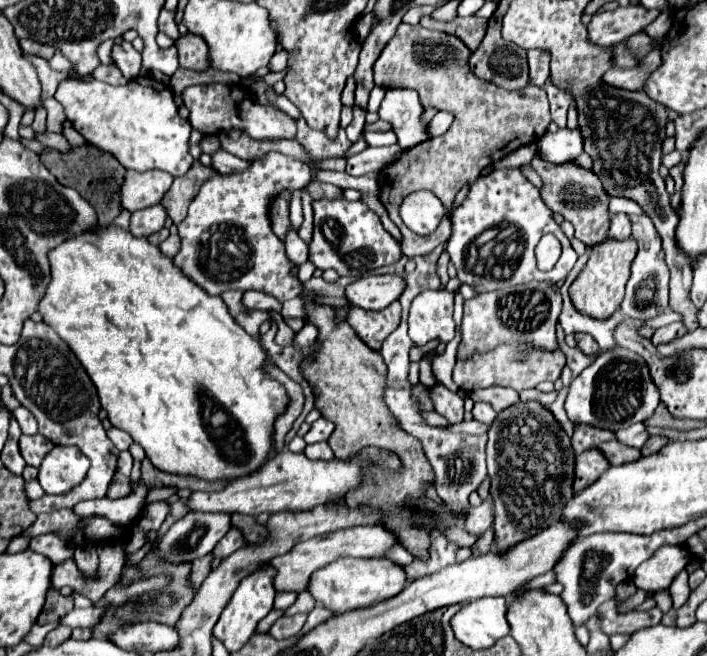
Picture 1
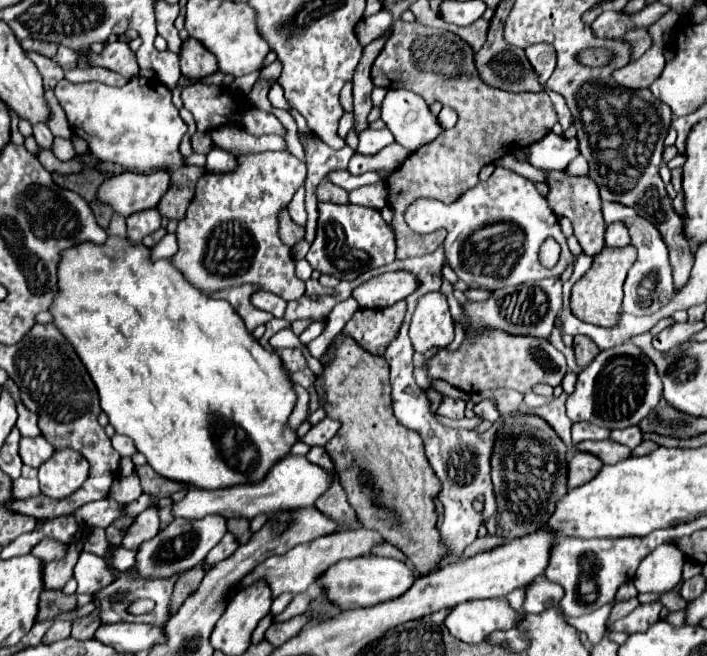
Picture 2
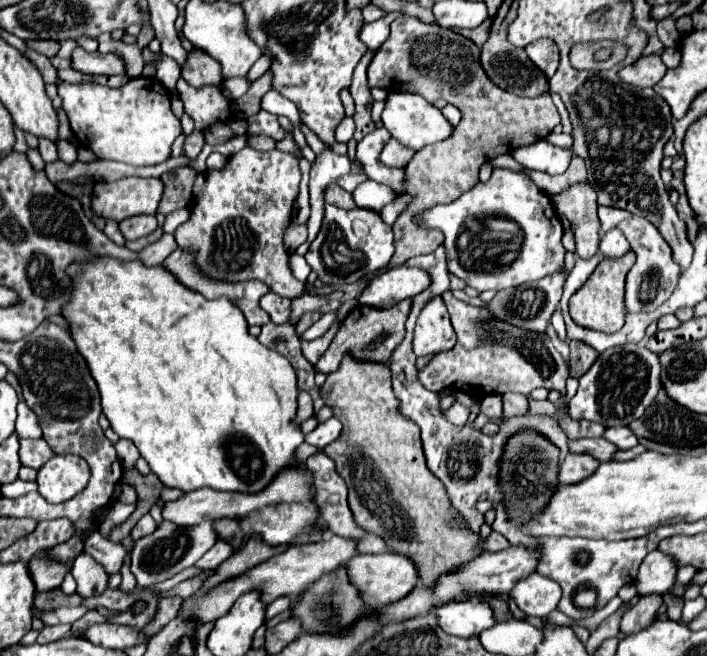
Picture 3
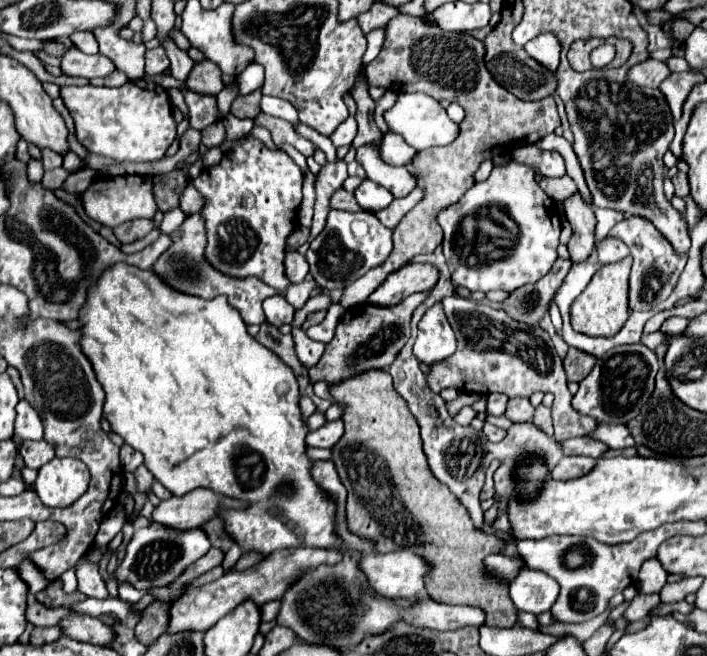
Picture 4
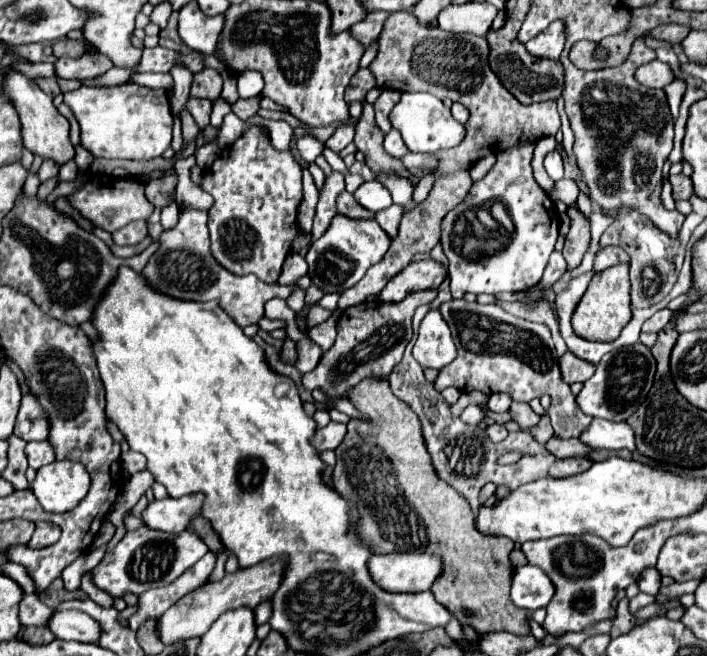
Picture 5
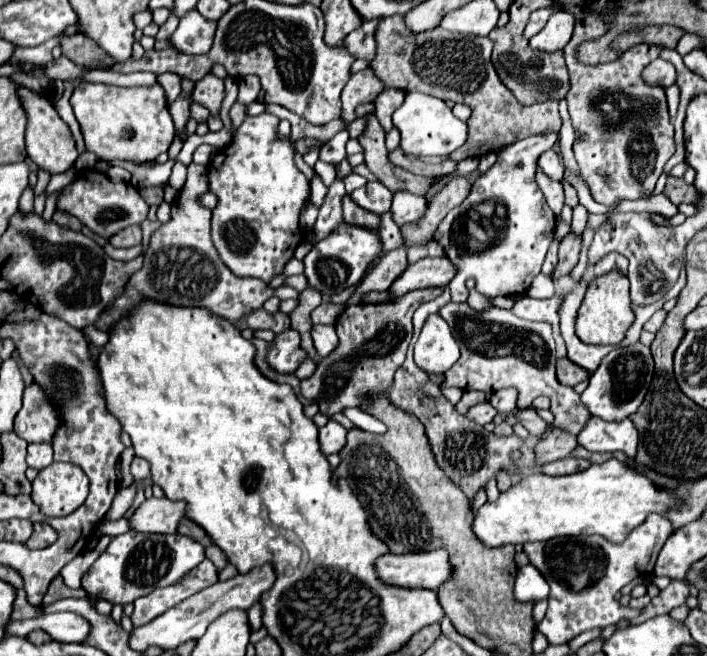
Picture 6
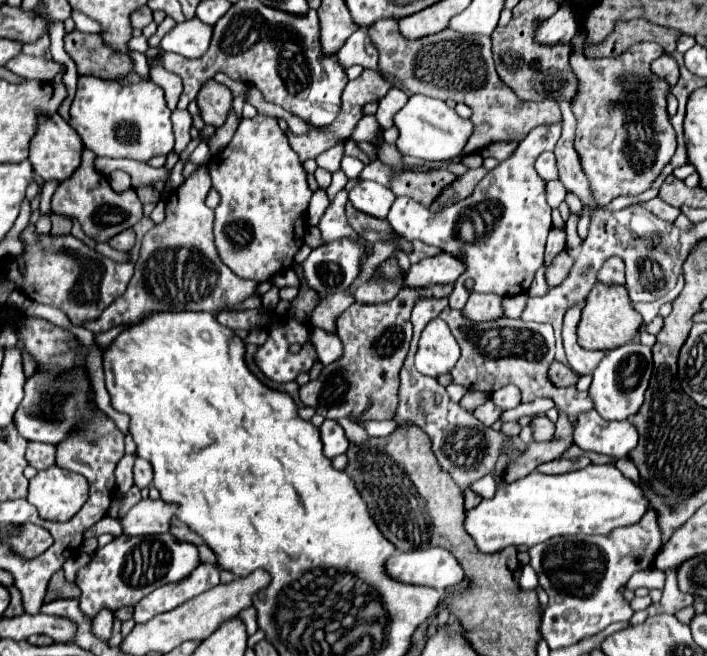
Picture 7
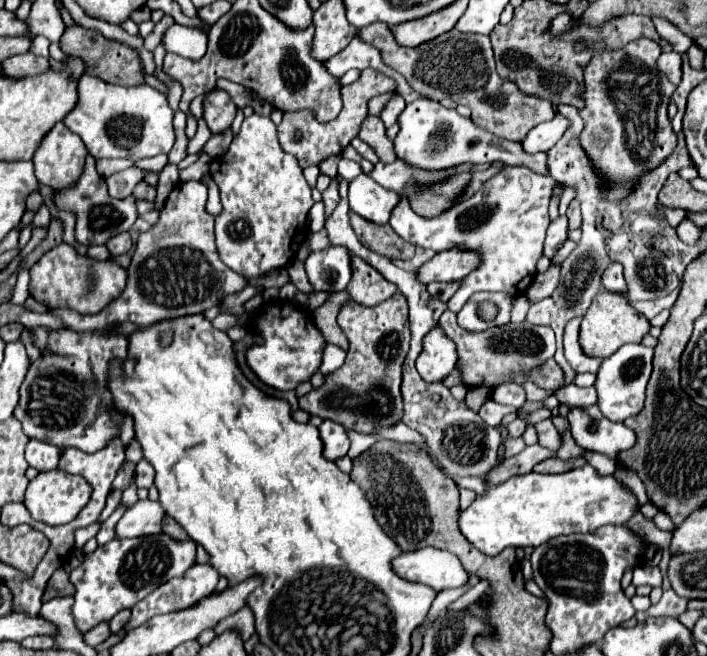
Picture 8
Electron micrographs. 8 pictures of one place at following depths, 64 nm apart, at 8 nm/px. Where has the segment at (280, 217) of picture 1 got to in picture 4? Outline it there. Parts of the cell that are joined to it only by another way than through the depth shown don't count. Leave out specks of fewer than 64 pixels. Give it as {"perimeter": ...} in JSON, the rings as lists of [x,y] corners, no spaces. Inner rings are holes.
{"perimeter":[[[298,228],[290,238],[288,238],[288,250],[298,250],[304,242],[308,242],[308,230],[306,228]]]}

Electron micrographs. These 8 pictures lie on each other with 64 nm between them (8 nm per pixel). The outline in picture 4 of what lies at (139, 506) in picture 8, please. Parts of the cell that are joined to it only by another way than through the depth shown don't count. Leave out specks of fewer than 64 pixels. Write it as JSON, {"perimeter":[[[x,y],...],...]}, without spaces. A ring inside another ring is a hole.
{"perimeter":[[[198,488],[184,496],[172,496],[170,500],[162,500],[154,508],[150,520],[156,524],[164,524],[168,528],[190,530],[190,528],[198,528],[206,520],[214,518],[218,506],[224,502],[232,508],[240,506],[238,500],[232,500],[232,498],[224,500],[224,498],[216,496],[212,490]]]}

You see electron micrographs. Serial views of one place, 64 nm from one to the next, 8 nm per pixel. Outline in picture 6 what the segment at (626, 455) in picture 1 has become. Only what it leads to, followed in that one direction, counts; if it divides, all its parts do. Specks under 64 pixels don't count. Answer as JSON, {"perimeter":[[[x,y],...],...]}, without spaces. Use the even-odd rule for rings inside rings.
{"perimeter":[[[554,428],[534,448],[536,448],[536,456],[540,456],[540,464],[546,464],[546,462],[554,462],[554,460],[570,456],[570,452],[576,446],[578,446],[576,436],[564,432],[562,428]]]}

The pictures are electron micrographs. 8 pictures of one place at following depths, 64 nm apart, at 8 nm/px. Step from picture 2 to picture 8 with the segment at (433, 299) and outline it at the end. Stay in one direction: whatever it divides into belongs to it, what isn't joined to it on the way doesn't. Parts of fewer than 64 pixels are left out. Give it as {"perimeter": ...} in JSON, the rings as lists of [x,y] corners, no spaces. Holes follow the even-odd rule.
{"perimeter":[[[436,326],[424,338],[424,350],[416,360],[416,370],[424,382],[442,382],[454,370],[456,360],[456,346],[440,326]]]}

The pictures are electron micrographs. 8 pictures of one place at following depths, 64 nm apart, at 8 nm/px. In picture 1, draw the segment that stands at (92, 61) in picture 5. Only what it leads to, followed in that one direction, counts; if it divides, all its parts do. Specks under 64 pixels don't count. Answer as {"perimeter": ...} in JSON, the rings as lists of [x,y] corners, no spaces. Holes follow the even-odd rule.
{"perimeter":[[[130,42],[114,44],[110,56],[112,56],[114,66],[124,74],[126,80],[134,80],[134,78],[140,74],[142,56],[140,56],[140,52],[134,50],[134,46],[132,46]]]}

